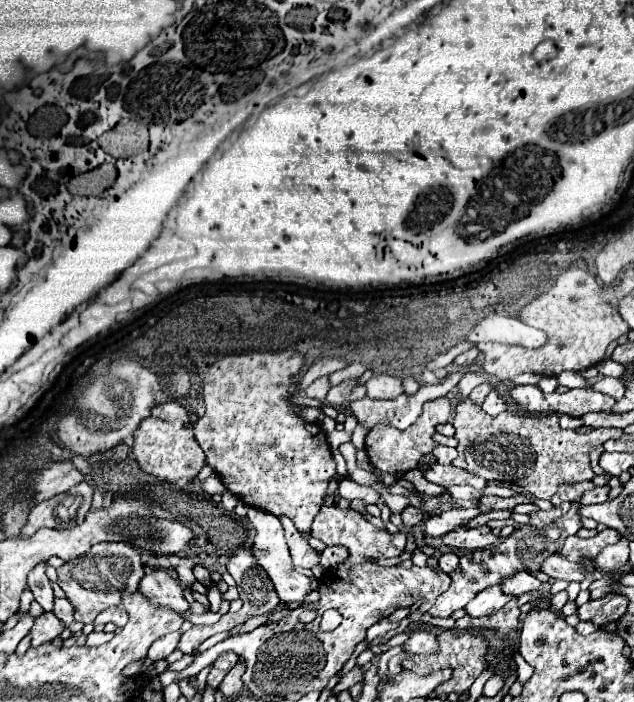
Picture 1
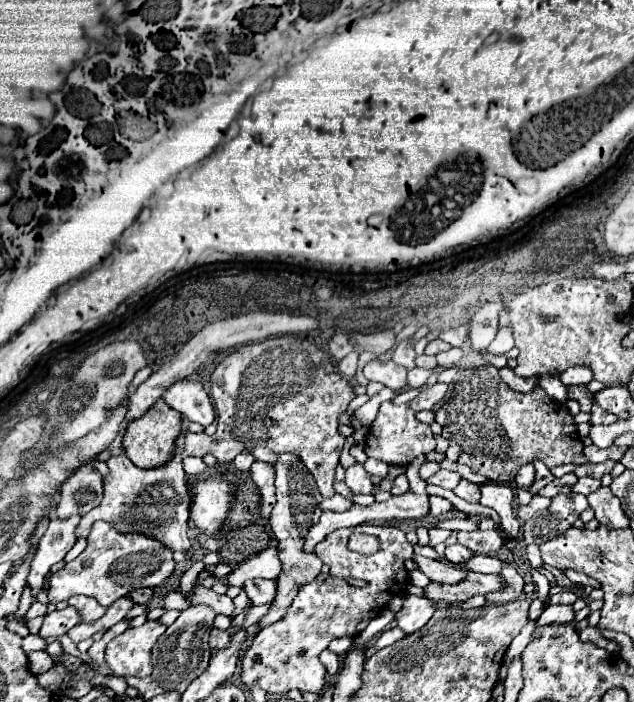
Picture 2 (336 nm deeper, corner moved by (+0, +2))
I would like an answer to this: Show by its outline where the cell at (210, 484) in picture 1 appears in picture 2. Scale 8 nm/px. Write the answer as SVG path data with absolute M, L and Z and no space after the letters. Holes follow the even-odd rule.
M186 457L186 459L184 459L184 471L186 471L186 475L190 475L190 477L198 477L198 475L202 475L206 469L208 469L208 467L206 467L204 461L198 459L198 457Z

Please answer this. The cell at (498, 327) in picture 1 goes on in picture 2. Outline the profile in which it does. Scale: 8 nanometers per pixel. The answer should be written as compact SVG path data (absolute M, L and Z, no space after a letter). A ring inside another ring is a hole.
M462 325L462 327L456 327L456 329L442 331L438 337L440 337L442 341L450 343L452 347L462 347L462 343L468 339L468 325Z

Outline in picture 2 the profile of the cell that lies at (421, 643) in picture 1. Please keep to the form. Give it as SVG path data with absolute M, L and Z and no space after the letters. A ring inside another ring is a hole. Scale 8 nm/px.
M406 595L402 609L396 613L396 625L406 635L410 635L410 633L422 629L428 623L428 619L432 617L432 613L434 613L434 605L428 599L418 597L418 595Z

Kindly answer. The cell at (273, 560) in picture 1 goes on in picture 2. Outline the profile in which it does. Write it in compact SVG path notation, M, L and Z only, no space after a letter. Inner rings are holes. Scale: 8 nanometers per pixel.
M264 579L246 581L244 591L252 605L264 605L264 603L270 603L276 595L276 581L264 581Z

